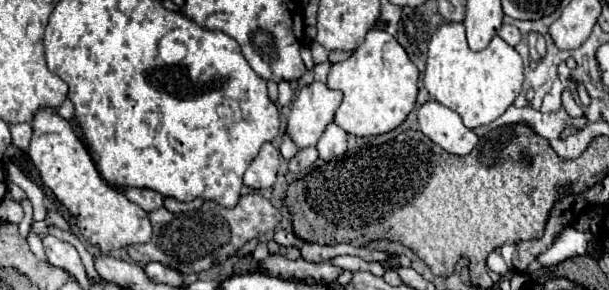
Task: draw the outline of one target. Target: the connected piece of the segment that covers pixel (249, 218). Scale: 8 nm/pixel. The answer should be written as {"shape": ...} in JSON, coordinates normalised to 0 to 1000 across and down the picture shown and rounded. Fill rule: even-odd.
{"shape":[[[404,669],[394,683],[388,717],[368,717],[351,690],[335,697],[328,724],[282,738],[273,717],[250,724],[243,738],[250,766],[250,828],[240,841],[213,841],[207,862],[227,910],[263,903],[276,924],[289,924],[296,945],[328,945],[355,910],[371,903],[394,848],[430,800],[456,779],[453,717],[424,669]]]}

